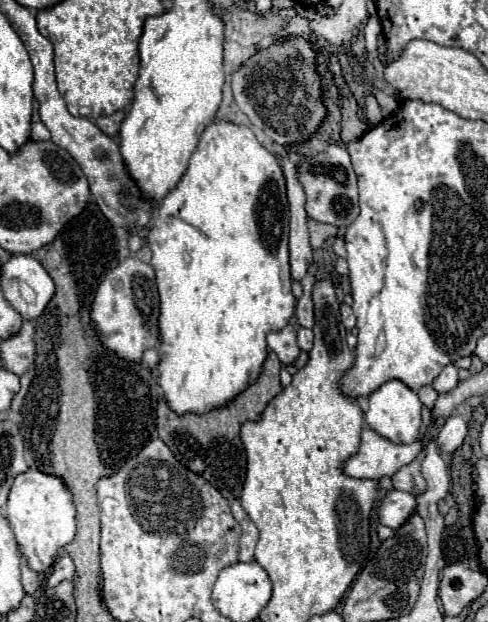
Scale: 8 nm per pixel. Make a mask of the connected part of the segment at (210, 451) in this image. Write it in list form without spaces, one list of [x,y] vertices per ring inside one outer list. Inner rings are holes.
[[[271,351],[265,365],[263,365],[263,373],[259,377],[259,381],[251,387],[247,387],[229,407],[225,409],[217,409],[211,411],[207,415],[183,415],[177,417],[163,401],[157,407],[157,431],[159,431],[159,439],[165,441],[165,445],[173,451],[173,455],[193,473],[205,477],[213,487],[221,489],[221,495],[229,501],[239,499],[241,497],[241,489],[245,483],[245,449],[243,443],[239,439],[241,433],[241,425],[245,421],[259,421],[263,409],[267,407],[267,403],[277,397],[277,393],[281,393],[283,385],[279,381],[279,371],[281,371],[281,363],[277,359],[277,355]]]

